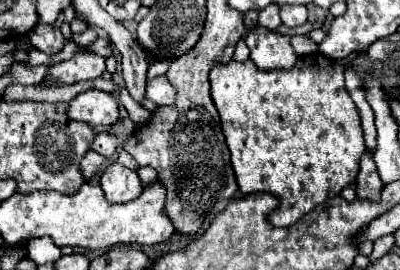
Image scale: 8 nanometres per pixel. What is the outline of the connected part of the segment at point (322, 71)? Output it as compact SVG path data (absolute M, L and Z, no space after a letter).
M318 52L298 58L296 66L288 70L260 70L250 58L246 62L230 60L210 70L210 86L240 192L250 194L260 190L280 198L280 208L270 214L272 226L292 226L318 202L326 202L330 196L340 194L346 184L356 180L360 156L366 146L358 110L344 88L342 64Z

